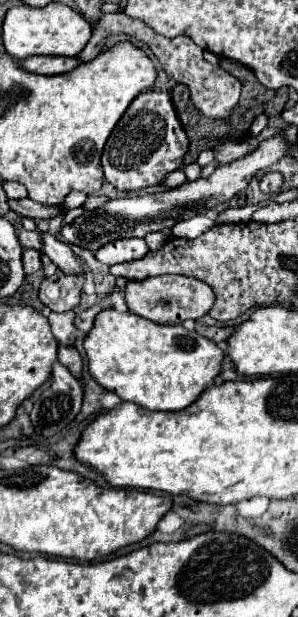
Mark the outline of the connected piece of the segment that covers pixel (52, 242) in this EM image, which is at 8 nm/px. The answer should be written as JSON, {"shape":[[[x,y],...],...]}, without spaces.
{"shape":[[[43,232],[43,254],[47,254],[63,272],[75,272],[75,274],[83,274],[83,268],[79,266],[79,262],[75,260],[75,254],[71,252],[69,244],[57,240],[55,236],[51,236],[49,232]]]}

